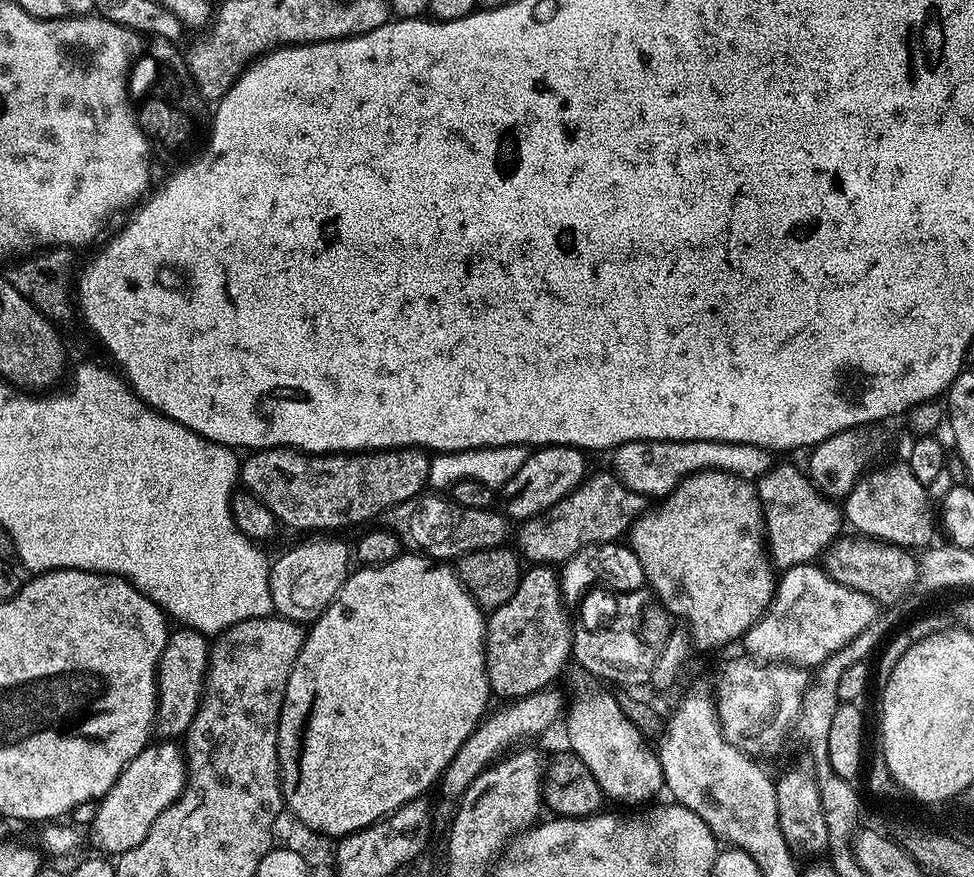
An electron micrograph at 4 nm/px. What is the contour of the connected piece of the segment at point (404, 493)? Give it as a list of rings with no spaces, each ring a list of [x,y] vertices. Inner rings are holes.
[[[262,448],[245,456],[238,477],[243,491],[266,506],[283,527],[301,528],[308,532],[304,534],[320,534],[351,524],[367,525],[372,522],[367,520],[383,517],[389,508],[421,495],[428,482],[430,459],[427,451],[418,448],[390,448],[367,454],[305,454],[295,448]]]

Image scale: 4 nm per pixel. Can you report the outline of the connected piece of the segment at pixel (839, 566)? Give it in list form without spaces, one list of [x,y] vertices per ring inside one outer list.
[[[871,538],[844,539],[829,544],[822,556],[822,567],[834,582],[842,582],[842,586],[866,594],[880,606],[898,603],[918,584],[918,560],[909,549]]]

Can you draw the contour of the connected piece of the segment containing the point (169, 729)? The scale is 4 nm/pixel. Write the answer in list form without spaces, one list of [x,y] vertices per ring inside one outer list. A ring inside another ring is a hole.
[[[183,626],[169,631],[168,645],[162,650],[158,673],[158,728],[168,735],[165,737],[183,737],[194,722],[194,714],[198,714],[200,700],[204,697],[209,651],[210,640],[203,632]]]

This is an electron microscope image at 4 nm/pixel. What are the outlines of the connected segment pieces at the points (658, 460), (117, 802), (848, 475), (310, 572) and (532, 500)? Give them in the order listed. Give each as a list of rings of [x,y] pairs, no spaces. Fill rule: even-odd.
[[[635,440],[611,453],[617,480],[645,498],[670,495],[685,479],[698,472],[727,472],[747,482],[759,481],[774,464],[773,453],[749,444],[727,444],[717,440]]]
[[[176,742],[156,743],[149,743],[147,748],[143,748],[128,763],[126,770],[122,770],[118,782],[114,782],[114,786],[110,786],[108,793],[99,801],[98,818],[94,818],[90,832],[92,832],[93,842],[101,848],[97,848],[101,853],[119,854],[126,850],[134,850],[134,846],[138,846],[138,842],[142,842],[142,838],[146,838],[146,834],[150,834],[150,826],[154,826],[154,818],[158,818],[158,814],[162,814],[162,810],[169,808],[184,792],[184,783],[188,780],[188,769],[186,767],[186,756],[181,745],[179,748],[176,745],[179,743]]]
[[[883,423],[859,424],[856,428],[847,428],[807,453],[808,468],[806,475],[816,491],[832,502],[843,501],[852,493],[852,487],[860,481],[860,477],[869,471],[870,465],[888,448],[888,439],[892,432]]]
[[[324,534],[319,538],[308,538],[305,544],[296,544],[289,552],[281,554],[277,560],[271,561],[268,570],[268,581],[270,582],[270,598],[272,599],[272,607],[283,619],[293,622],[311,622],[317,620],[321,614],[330,606],[330,602],[338,594],[338,590],[350,575],[350,567],[348,563],[353,563],[354,556],[348,548],[340,540],[335,540],[335,535]]]
[[[566,444],[537,447],[526,462],[522,462],[522,470],[518,470],[518,474],[504,484],[504,515],[513,521],[523,522],[533,516],[541,516],[546,509],[562,502],[562,498],[575,492],[589,475],[588,460],[584,456],[587,455],[581,449],[570,448]]]

